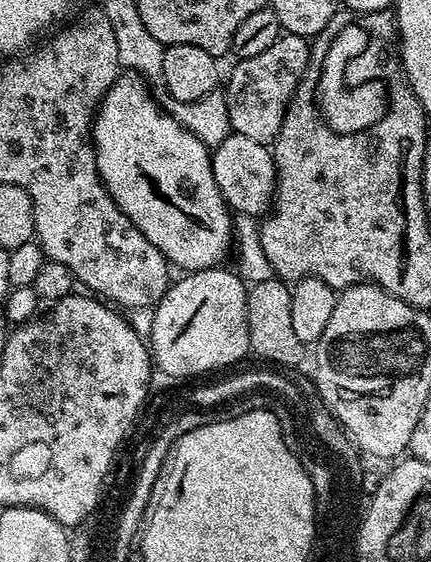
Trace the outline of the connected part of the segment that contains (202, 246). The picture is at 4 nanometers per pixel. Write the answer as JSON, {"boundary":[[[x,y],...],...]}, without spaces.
{"boundary":[[[121,73],[117,75],[116,80],[112,82],[110,89],[104,94],[104,99],[101,100],[99,107],[96,109],[92,120],[92,147],[96,150],[96,168],[100,174],[100,182],[104,184],[104,188],[108,190],[110,197],[118,205],[118,209],[122,209],[122,213],[126,217],[130,217],[130,221],[140,230],[142,237],[146,237],[146,241],[150,241],[150,245],[154,245],[154,249],[161,251],[173,268],[181,267],[181,272],[191,273],[194,271],[205,271],[211,267],[219,267],[225,262],[223,259],[227,257],[228,250],[230,250],[229,255],[233,250],[232,219],[234,220],[234,215],[218,189],[218,181],[214,181],[212,153],[209,144],[179,123],[165,108],[163,111],[152,100],[152,95],[148,92],[148,87],[144,83],[147,82],[135,73]]]}

